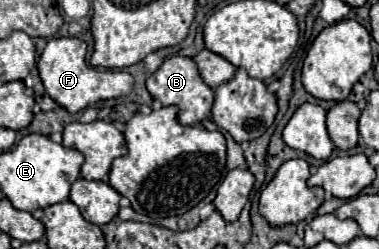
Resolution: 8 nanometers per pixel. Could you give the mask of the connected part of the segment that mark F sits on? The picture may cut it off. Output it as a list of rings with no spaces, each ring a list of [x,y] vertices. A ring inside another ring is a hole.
[[[50,38],[44,52],[38,60],[38,72],[48,96],[66,108],[68,112],[76,114],[84,108],[108,100],[108,98],[122,98],[132,90],[132,76],[122,70],[96,70],[86,66],[86,42],[80,38]]]

